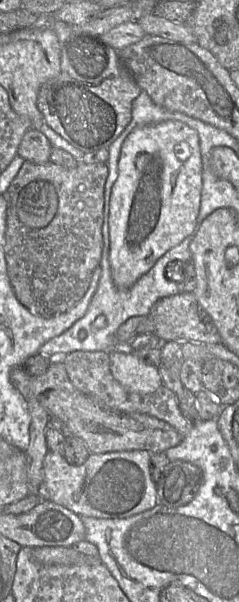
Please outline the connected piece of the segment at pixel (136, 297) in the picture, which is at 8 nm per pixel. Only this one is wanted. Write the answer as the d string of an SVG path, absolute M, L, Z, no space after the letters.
M104 199L102 225L103 250L100 261L101 277L85 315L77 320L68 330L44 343L38 350L39 354L50 358L51 362L63 362L66 354L73 351L104 351L110 353L115 349L119 349L116 331L121 324L131 317L148 315L150 309L158 300L182 293L182 282L174 283L167 279L165 269L170 262L180 264L182 264L182 262L192 263L189 246L195 235L195 231L187 236L180 244L163 254L156 261L154 266L141 276L130 288L120 289L113 282L109 264L110 235L107 220L107 218L109 219L109 213L110 205L108 208L107 199Z

